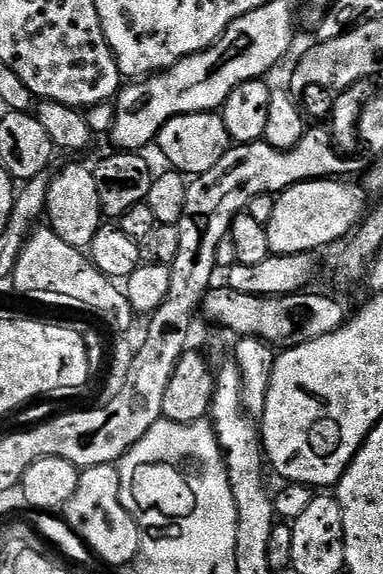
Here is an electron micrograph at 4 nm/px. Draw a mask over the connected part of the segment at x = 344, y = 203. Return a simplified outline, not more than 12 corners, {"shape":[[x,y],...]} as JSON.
{"shape":[[307,180],[271,201],[273,256],[339,245],[366,215],[363,187]]}

